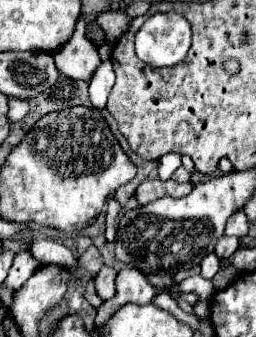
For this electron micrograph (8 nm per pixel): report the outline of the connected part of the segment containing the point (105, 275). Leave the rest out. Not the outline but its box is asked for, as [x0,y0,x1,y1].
[95,267,117,301]

